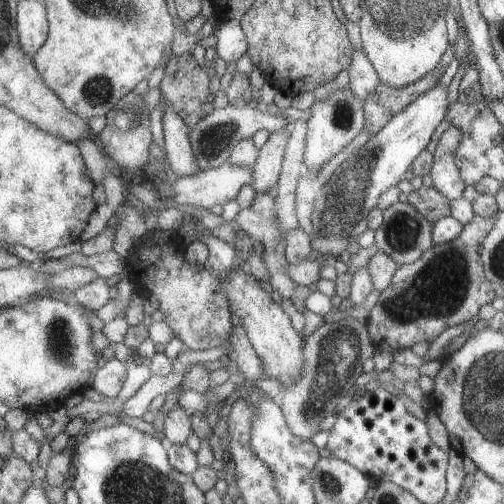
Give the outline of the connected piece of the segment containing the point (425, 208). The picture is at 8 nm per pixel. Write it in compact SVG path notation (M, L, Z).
M422 186L418 190L413 190L408 200L433 224L452 215L452 201L433 186Z

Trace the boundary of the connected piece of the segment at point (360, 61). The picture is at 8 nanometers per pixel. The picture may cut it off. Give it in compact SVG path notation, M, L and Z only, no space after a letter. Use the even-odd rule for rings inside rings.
M357 45L357 51L354 53L354 60L348 75L351 91L363 102L372 93L375 93L379 84L382 84L379 74L375 71L361 45Z

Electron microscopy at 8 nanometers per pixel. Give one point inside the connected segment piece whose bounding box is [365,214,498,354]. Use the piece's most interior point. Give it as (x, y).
(445, 287)

